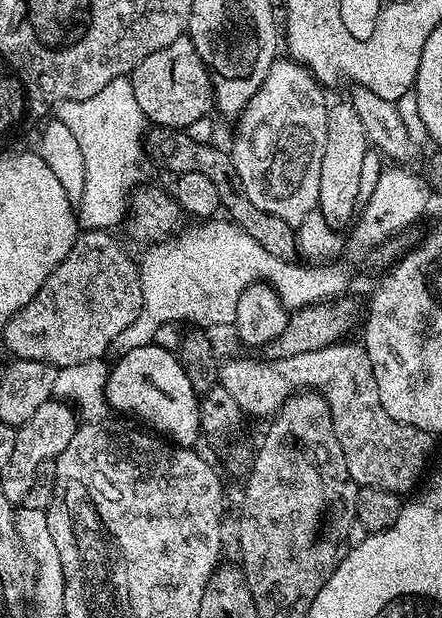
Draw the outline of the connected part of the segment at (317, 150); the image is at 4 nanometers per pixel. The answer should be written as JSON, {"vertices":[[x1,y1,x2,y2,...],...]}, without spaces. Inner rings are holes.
{"vertices":[[277,60,269,68,269,76,265,76,265,80,261,84,261,88,257,88,257,92,253,96,253,100,249,100,249,104,238,115,237,123,239,127,235,130,235,143,229,146,229,153,233,164,237,168,237,176,239,177,238,185,241,187,245,196,249,196,249,200,253,200,253,204,257,204,257,208,261,208,261,212,269,212,273,216,277,216,281,220,285,220,293,228,299,225,309,216,309,212,317,209,319,204,319,189,321,188,321,156,325,156,325,132,327,131,327,112,329,102,323,99,325,93,324,87,315,79,308,67,303,66,300,62,294,60]]}

